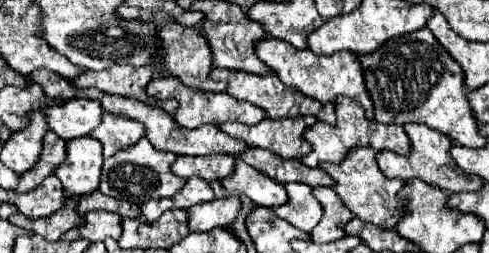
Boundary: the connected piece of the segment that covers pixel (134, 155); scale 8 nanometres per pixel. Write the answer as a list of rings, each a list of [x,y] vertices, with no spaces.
[[[143,137],[137,145],[131,145],[103,161],[103,177],[101,177],[99,191],[117,201],[131,201],[133,205],[143,205],[149,199],[173,197],[187,181],[171,173],[171,165],[175,163],[175,159],[177,159],[175,153],[159,151],[151,145],[151,141]]]

